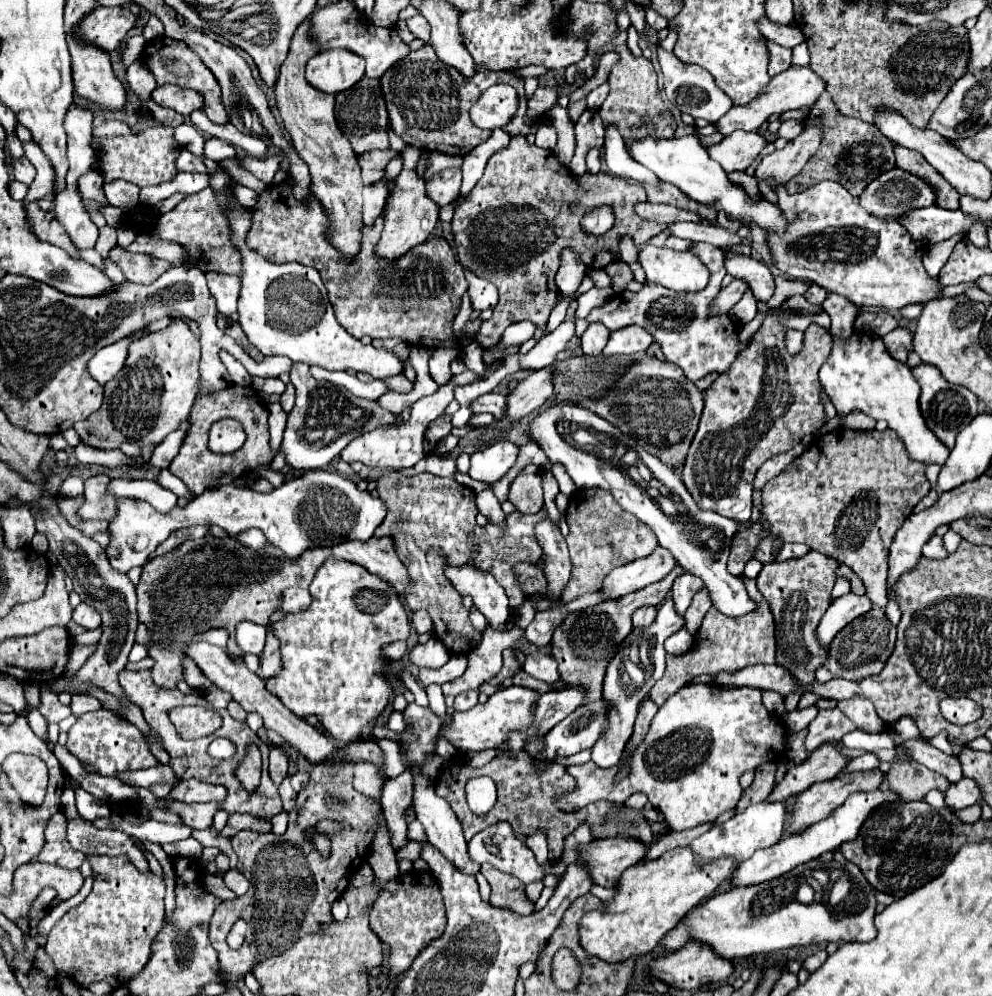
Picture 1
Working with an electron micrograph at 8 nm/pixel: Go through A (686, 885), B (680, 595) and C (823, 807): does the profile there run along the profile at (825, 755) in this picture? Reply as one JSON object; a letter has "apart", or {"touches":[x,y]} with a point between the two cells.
{"A":"apart","B":"apart","C":{"touches":[819,782]}}

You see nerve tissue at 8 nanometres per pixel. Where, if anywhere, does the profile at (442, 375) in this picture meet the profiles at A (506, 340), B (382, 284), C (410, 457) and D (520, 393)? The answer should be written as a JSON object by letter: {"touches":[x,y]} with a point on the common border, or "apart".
{"A":"apart","B":{"touches":[442,347]},"C":{"touches":[446,382]},"D":"apart"}

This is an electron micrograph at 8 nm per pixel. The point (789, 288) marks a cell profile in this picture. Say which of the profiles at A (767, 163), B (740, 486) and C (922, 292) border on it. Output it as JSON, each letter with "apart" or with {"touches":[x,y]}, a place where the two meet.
{"A":"apart","B":{"touches":[784,301]},"C":{"touches":[793,277]}}

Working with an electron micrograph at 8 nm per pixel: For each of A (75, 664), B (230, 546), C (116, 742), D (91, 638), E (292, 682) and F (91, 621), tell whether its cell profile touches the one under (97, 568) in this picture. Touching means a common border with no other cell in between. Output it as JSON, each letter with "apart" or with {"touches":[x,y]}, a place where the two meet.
{"A":{"touches":[85,660]},"B":{"touches":[136,613]},"C":{"touches":[130,722]},"D":{"touches":[100,636]},"E":"apart","F":{"touches":[95,610]}}

